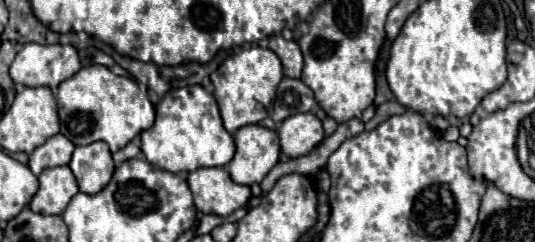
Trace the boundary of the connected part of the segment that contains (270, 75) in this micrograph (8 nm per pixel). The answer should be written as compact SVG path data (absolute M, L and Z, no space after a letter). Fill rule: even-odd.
M250 46L250 48L242 48L238 54L230 56L224 64L220 64L220 68L210 78L214 84L214 96L220 106L224 128L230 134L234 134L238 128L258 124L268 116L266 110L258 110L258 106L260 104L266 106L274 100L276 88L284 78L284 74L282 74L282 62L280 58L276 58L272 50Z

